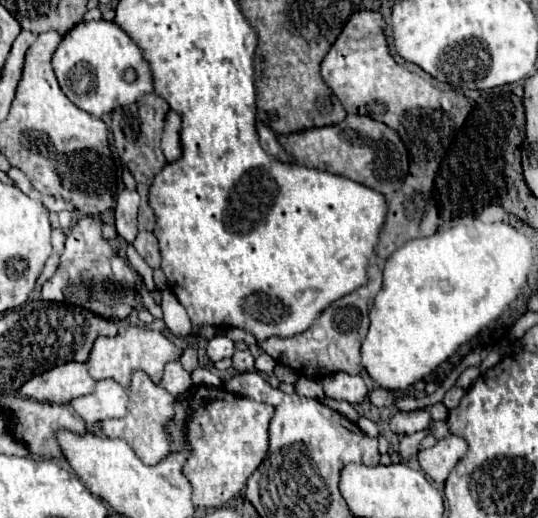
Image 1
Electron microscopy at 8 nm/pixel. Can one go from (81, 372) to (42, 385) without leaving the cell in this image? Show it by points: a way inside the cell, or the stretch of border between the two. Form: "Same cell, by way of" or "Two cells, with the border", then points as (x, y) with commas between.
Same cell, by way of (61, 378)

